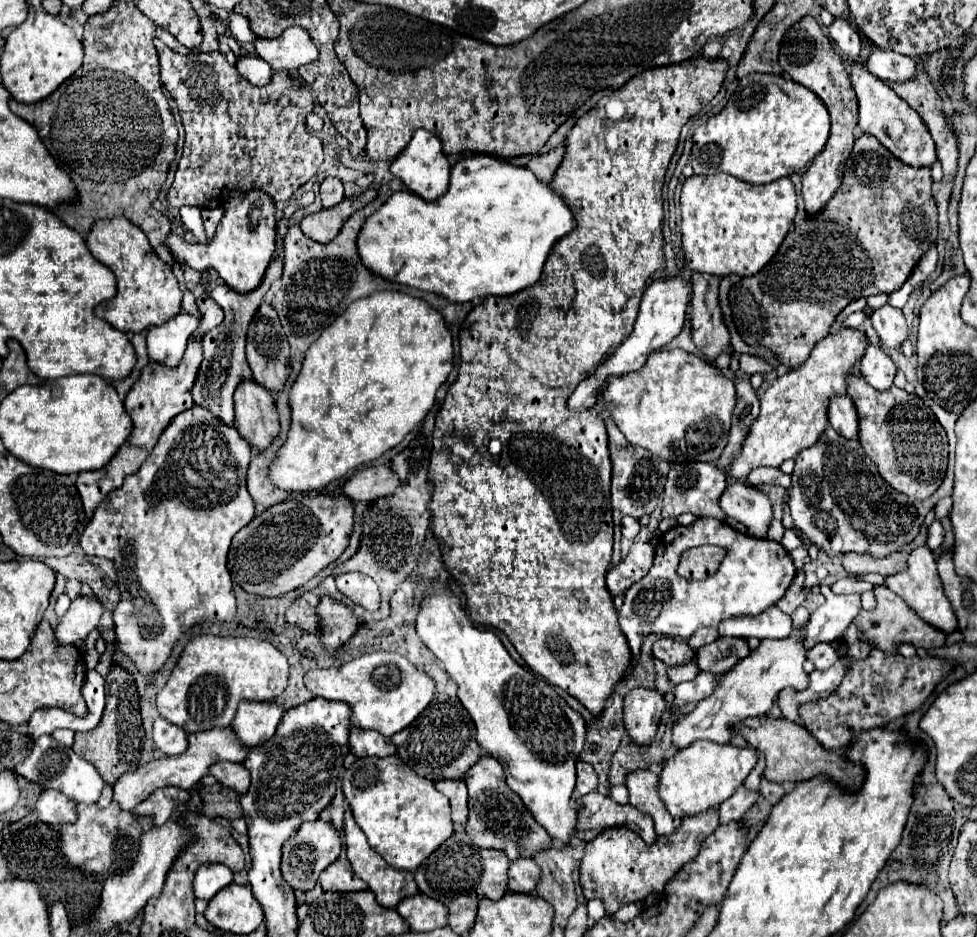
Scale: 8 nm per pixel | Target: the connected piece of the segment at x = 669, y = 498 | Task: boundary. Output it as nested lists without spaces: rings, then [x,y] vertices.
[[[672,464],[664,488],[662,518],[678,518],[684,512],[692,512],[698,518],[710,516],[716,520],[724,520],[726,516],[718,506],[718,498],[724,492],[726,484],[728,484],[726,472],[714,464]]]

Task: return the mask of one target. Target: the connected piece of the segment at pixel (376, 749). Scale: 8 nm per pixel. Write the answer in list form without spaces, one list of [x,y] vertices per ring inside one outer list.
[[[350,728],[348,750],[356,758],[366,758],[366,756],[386,758],[394,754],[394,746],[388,744],[384,736],[378,736],[378,732],[366,732],[362,728]]]

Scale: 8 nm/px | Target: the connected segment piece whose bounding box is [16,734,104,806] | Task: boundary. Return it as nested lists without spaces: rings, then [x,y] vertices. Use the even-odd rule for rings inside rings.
[[[44,734],[34,740],[32,754],[26,760],[16,764],[16,772],[34,784],[40,784],[44,790],[62,792],[66,798],[70,798],[76,804],[88,804],[88,806],[96,804],[104,788],[104,782],[96,772],[96,768],[90,762],[82,760],[72,748],[58,744],[50,734]]]

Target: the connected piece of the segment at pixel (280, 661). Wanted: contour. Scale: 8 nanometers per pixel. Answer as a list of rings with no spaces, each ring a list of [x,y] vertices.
[[[196,636],[182,652],[170,680],[158,692],[156,706],[162,718],[170,724],[184,728],[188,734],[204,732],[212,728],[228,728],[234,720],[234,712],[242,700],[270,702],[280,696],[288,682],[288,662],[270,642],[256,638],[220,638],[220,636]]]

